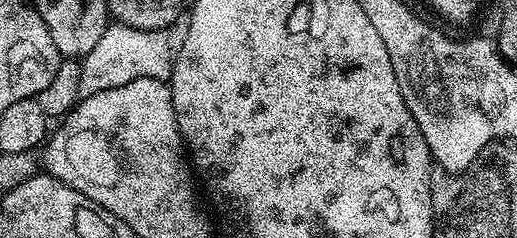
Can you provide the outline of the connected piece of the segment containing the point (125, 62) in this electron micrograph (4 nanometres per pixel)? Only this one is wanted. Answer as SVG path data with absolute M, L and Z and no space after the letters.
M114 22L106 27L103 37L80 60L81 80L77 83L77 71L72 67L72 62L62 62L57 75L36 95L37 103L45 110L46 116L64 116L73 110L78 102L77 87L81 90L82 96L94 95L108 87L121 87L127 81L135 81L139 77L151 77L152 79L168 80L173 74L173 60L175 58L174 48L169 48L168 34L165 31L144 31L128 27L119 22Z

